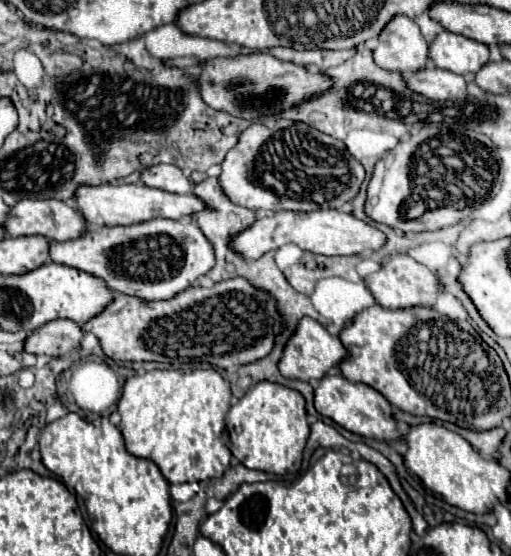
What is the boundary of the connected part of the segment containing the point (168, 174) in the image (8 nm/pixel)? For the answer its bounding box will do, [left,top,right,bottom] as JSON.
[140,164,192,194]

